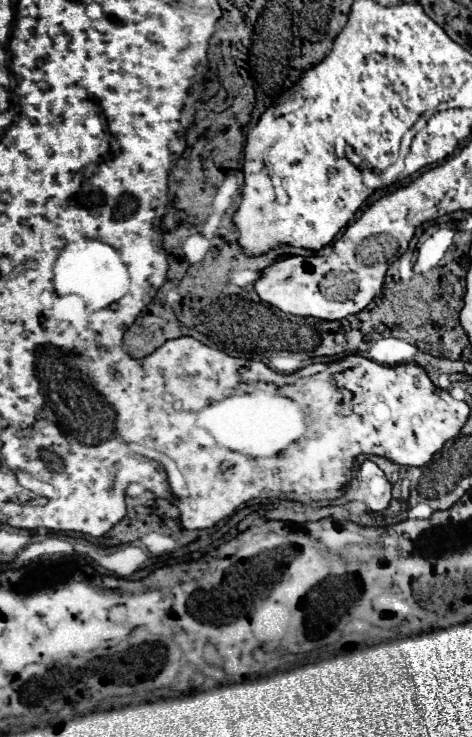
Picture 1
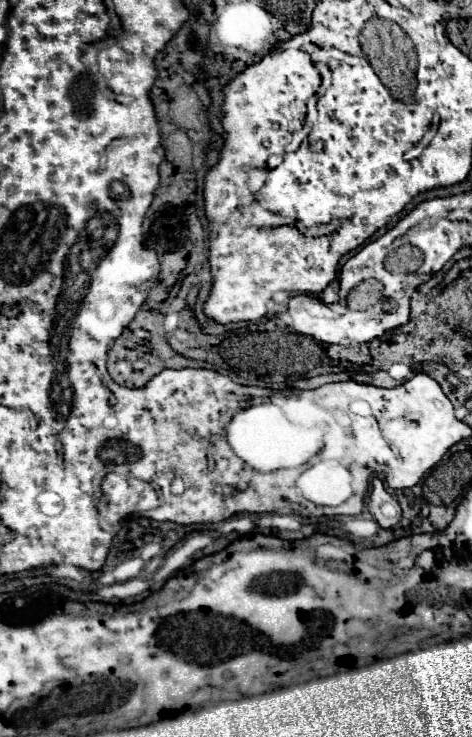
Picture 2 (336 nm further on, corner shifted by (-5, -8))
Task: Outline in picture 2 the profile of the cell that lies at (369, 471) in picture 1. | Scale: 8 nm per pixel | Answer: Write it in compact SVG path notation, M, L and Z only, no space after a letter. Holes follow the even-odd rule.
M377 476L373 478L373 490L371 490L367 508L381 528L391 528L401 520L401 506L397 498L385 490L383 482Z

